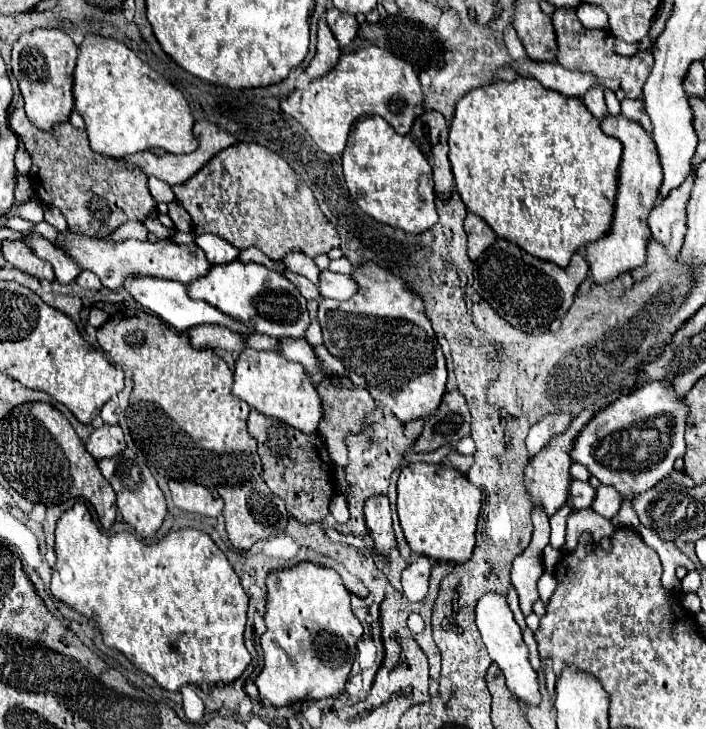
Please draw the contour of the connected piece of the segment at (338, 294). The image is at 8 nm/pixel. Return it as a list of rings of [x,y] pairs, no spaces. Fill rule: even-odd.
[[[322,270],[318,290],[320,290],[322,298],[348,300],[356,292],[356,282],[346,274],[336,274],[336,272],[330,272],[330,270]]]

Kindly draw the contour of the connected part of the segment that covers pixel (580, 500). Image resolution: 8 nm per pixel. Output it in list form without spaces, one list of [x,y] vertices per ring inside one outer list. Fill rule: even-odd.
[[[572,480],[572,488],[568,490],[568,504],[572,504],[574,510],[582,510],[582,508],[590,508],[594,500],[594,490],[590,488],[588,482],[580,482],[580,480]]]

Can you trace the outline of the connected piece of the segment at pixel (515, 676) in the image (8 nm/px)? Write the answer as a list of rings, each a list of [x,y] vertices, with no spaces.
[[[484,594],[478,604],[476,604],[476,626],[482,634],[482,640],[488,648],[488,654],[494,664],[502,670],[506,678],[506,686],[510,692],[518,698],[522,704],[540,704],[542,694],[540,694],[540,684],[538,684],[538,674],[530,664],[528,658],[528,646],[522,640],[522,630],[516,624],[512,610],[508,608],[508,602],[500,594]]]

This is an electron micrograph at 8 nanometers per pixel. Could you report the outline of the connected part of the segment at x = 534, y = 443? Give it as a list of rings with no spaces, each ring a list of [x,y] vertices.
[[[550,414],[550,416],[542,418],[538,424],[534,424],[526,438],[528,456],[530,458],[536,456],[536,452],[540,452],[540,448],[544,448],[544,444],[548,444],[548,440],[552,440],[552,436],[560,436],[560,432],[564,432],[564,428],[568,428],[570,420],[572,418],[568,414]]]

